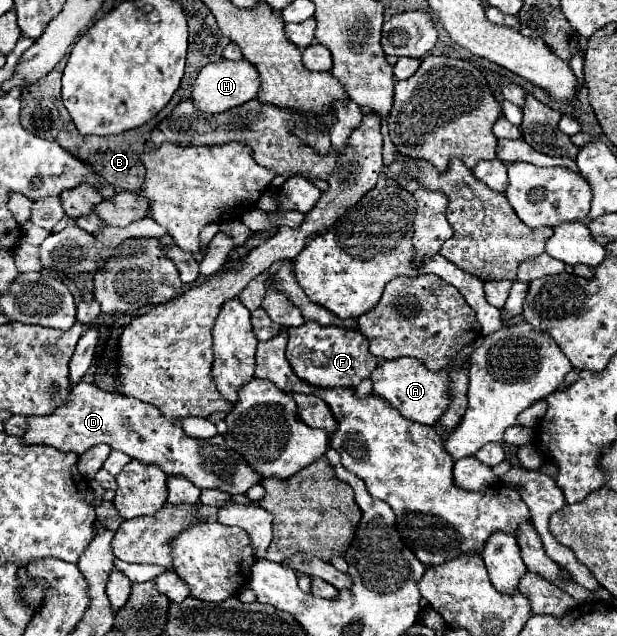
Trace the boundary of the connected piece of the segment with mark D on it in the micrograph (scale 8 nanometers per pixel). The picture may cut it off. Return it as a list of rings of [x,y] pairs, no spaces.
[[[86,381],[74,385],[70,403],[58,407],[54,415],[28,419],[24,443],[52,445],[62,451],[74,451],[76,455],[82,455],[92,445],[108,443],[112,449],[124,451],[136,461],[160,467],[170,477],[188,479],[198,489],[220,489],[232,495],[246,493],[254,483],[260,481],[258,473],[254,473],[246,461],[226,445],[222,435],[192,439],[178,423],[168,421],[154,405],[122,393],[108,393]]]

